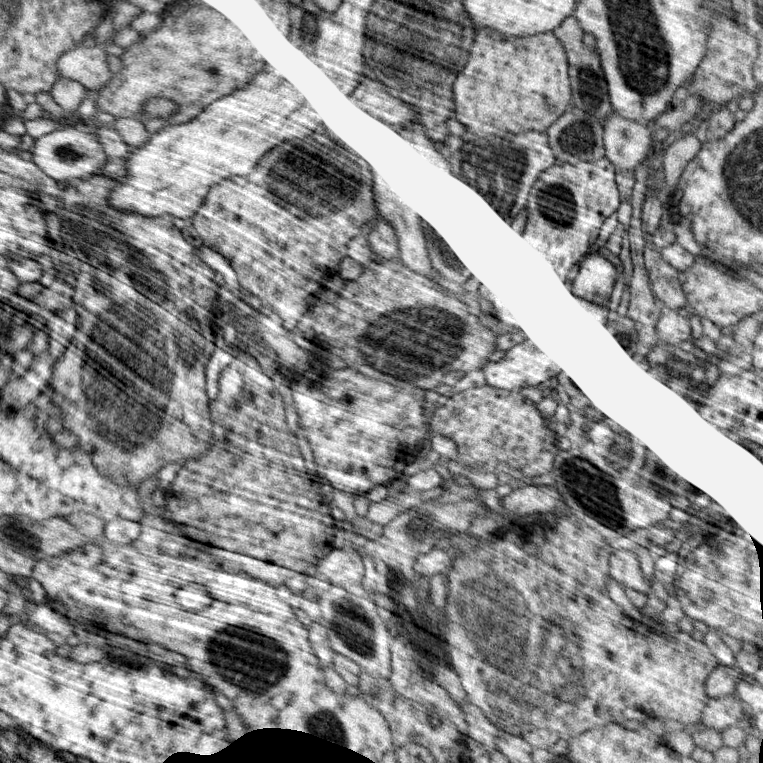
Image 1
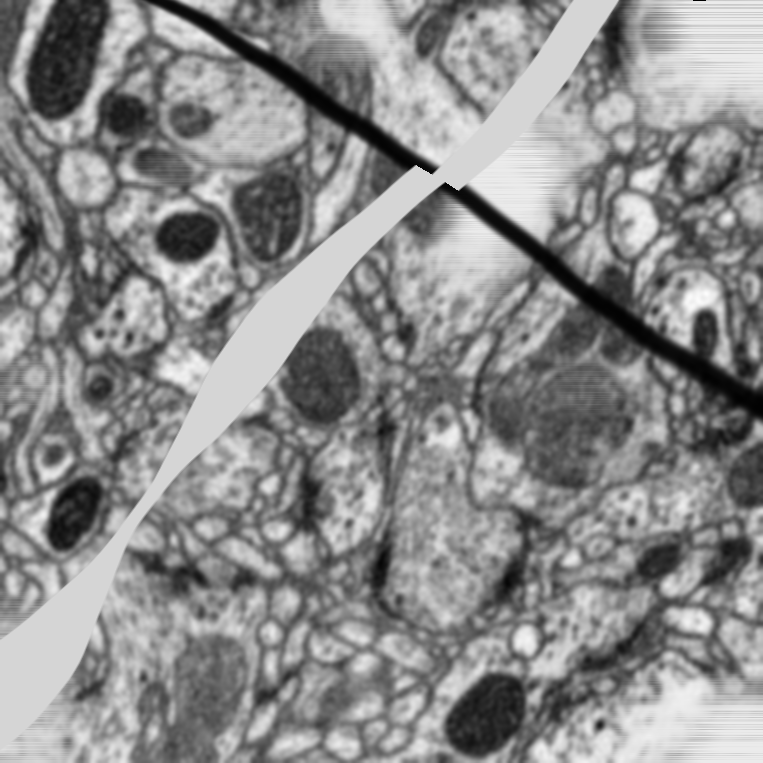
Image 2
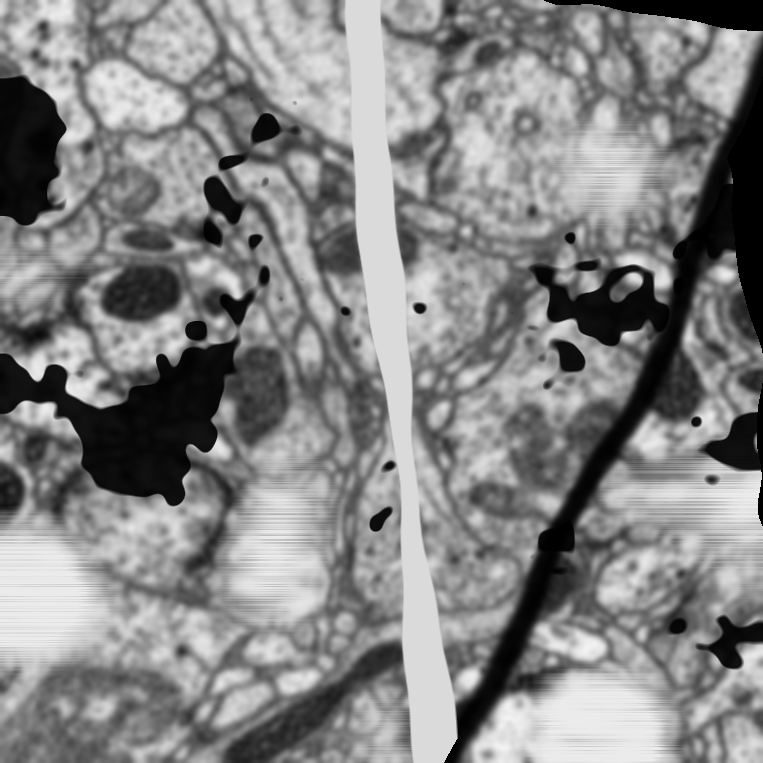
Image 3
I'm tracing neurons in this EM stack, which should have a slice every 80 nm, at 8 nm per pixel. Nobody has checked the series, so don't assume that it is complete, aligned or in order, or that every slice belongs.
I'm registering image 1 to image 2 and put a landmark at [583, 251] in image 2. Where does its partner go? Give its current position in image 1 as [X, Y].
[116, 183]

